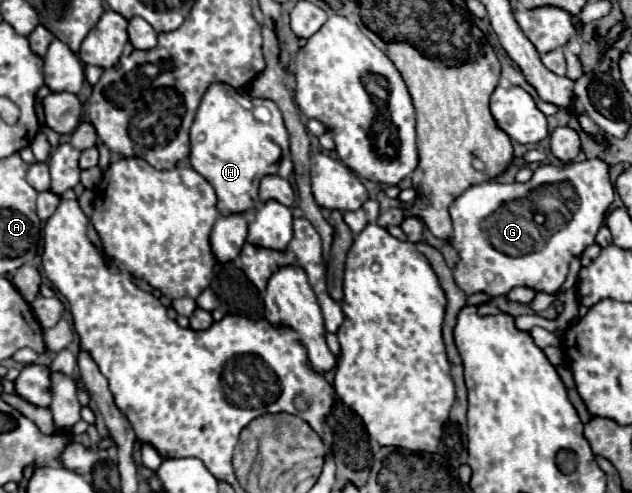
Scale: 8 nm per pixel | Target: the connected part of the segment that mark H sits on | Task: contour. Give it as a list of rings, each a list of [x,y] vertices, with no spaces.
[[[221,85],[221,89],[221,93],[205,93],[201,99],[191,127],[189,159],[193,169],[215,189],[221,215],[247,213],[259,205],[259,181],[265,175],[275,175],[279,159],[289,156],[289,134],[273,101],[243,95],[229,85]]]

